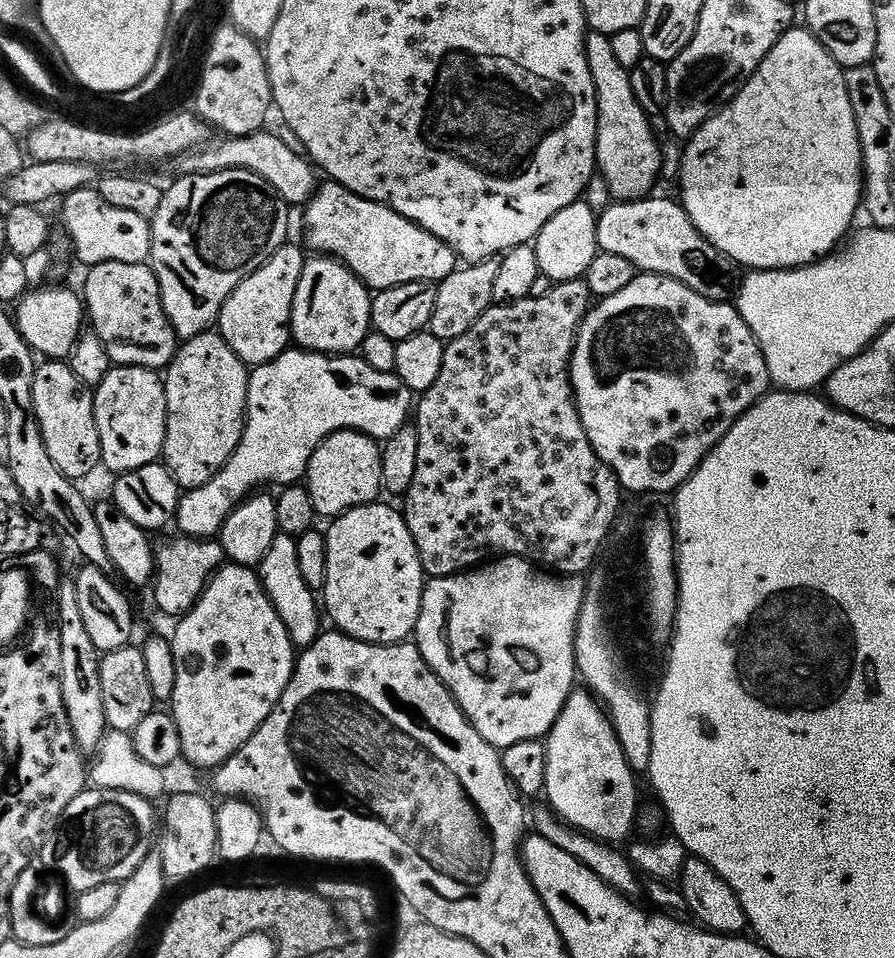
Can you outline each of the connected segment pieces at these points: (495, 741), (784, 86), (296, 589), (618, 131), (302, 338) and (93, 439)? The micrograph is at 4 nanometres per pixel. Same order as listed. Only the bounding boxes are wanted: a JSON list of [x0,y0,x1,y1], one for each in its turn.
[[414,556,586,750],[678,26,864,270],[258,531,322,646],[584,31,661,201],[290,254,372,354],[32,359,100,481]]

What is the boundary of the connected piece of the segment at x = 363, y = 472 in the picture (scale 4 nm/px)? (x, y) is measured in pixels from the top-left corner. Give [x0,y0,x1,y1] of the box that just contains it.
[303,428,381,518]

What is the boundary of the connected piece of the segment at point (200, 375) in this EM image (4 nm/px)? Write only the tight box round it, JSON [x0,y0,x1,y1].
[162,330,249,489]

